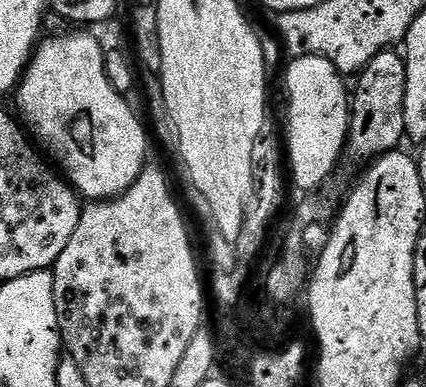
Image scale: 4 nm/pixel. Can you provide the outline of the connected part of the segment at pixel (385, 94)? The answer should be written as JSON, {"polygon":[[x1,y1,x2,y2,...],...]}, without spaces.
{"polygon":[[385,51,383,53,379,53,378,55,374,55,374,59,370,59,370,63,363,71,359,74,358,80,360,82,357,83,356,89,354,85,354,92,350,97,350,120,348,122,348,140,346,142,346,153,347,156,352,156,356,161,364,161,363,163,371,163,376,160,377,157,381,157,384,153,391,153,393,151,399,150,401,148,400,140,403,142,405,140,405,131,403,127,403,103,405,102,406,96,406,79,407,79,407,67,405,65,405,58,401,56,396,51]]}

